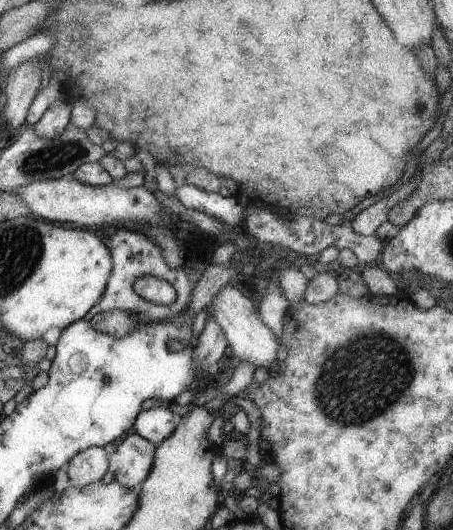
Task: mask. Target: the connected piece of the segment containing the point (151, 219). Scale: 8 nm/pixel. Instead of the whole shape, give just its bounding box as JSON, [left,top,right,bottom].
[17,177,171,229]

